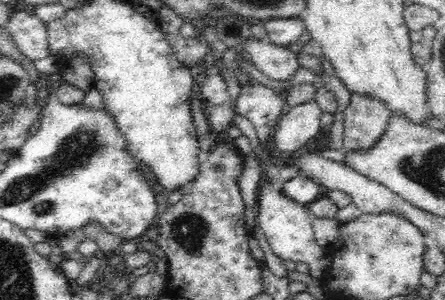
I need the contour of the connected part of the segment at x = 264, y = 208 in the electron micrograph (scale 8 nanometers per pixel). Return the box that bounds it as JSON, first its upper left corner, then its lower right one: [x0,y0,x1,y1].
[257,179,332,279]

